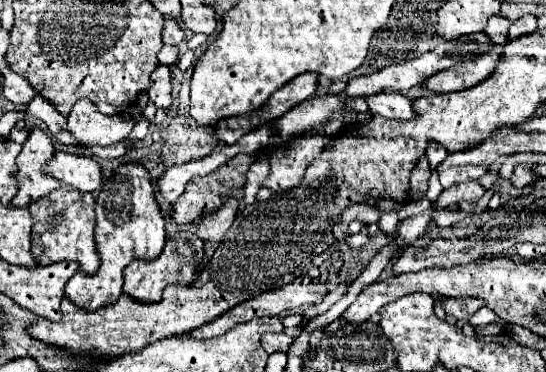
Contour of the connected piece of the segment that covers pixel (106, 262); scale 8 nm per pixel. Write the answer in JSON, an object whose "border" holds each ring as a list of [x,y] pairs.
{"border":[[[123,163],[113,173],[113,177],[105,183],[105,189],[97,195],[95,215],[95,239],[97,253],[101,255],[101,267],[93,277],[79,271],[65,285],[65,297],[73,299],[73,303],[85,311],[97,311],[117,301],[123,287],[123,269],[135,259],[157,259],[165,245],[165,221],[155,203],[149,173],[139,163]]]}

